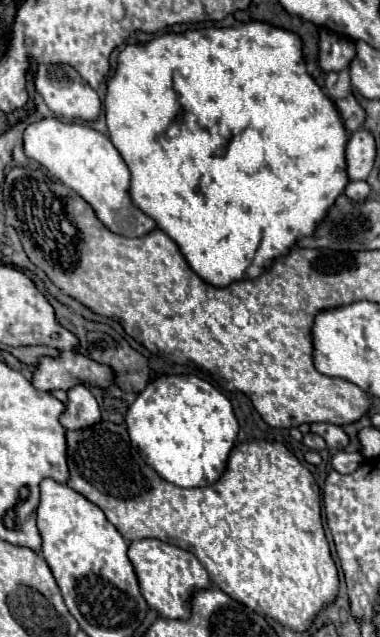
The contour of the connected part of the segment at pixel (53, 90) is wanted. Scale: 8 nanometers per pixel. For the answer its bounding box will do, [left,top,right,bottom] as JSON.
[34,63,100,121]

